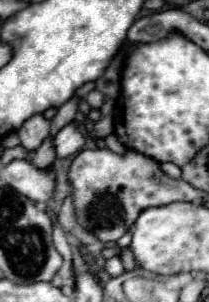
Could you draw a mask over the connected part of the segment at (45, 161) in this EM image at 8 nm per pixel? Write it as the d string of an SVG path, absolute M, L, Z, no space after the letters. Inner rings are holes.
M47 138L39 150L35 150L33 158L31 158L31 164L37 168L37 170L49 170L55 162L55 148L53 148L53 140Z

